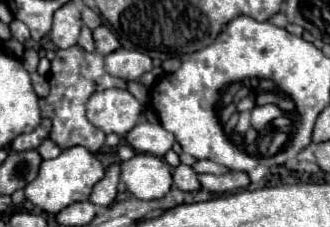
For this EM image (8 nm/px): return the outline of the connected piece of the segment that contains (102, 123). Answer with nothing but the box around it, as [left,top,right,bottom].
[87,89,141,135]

